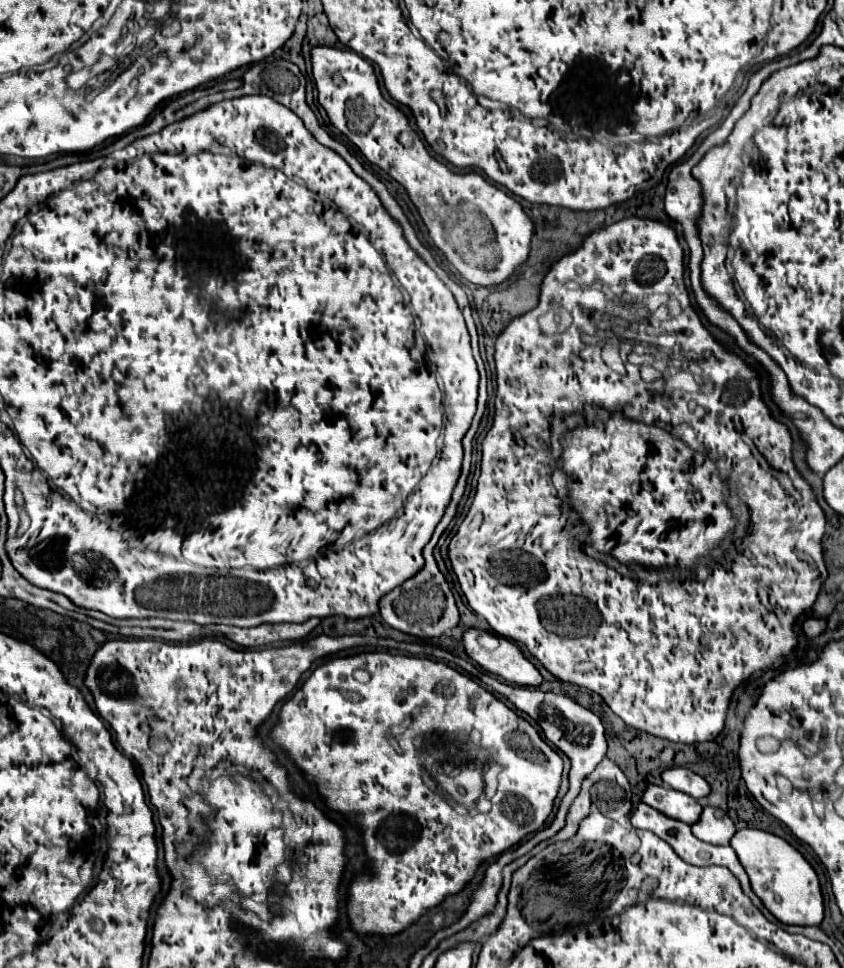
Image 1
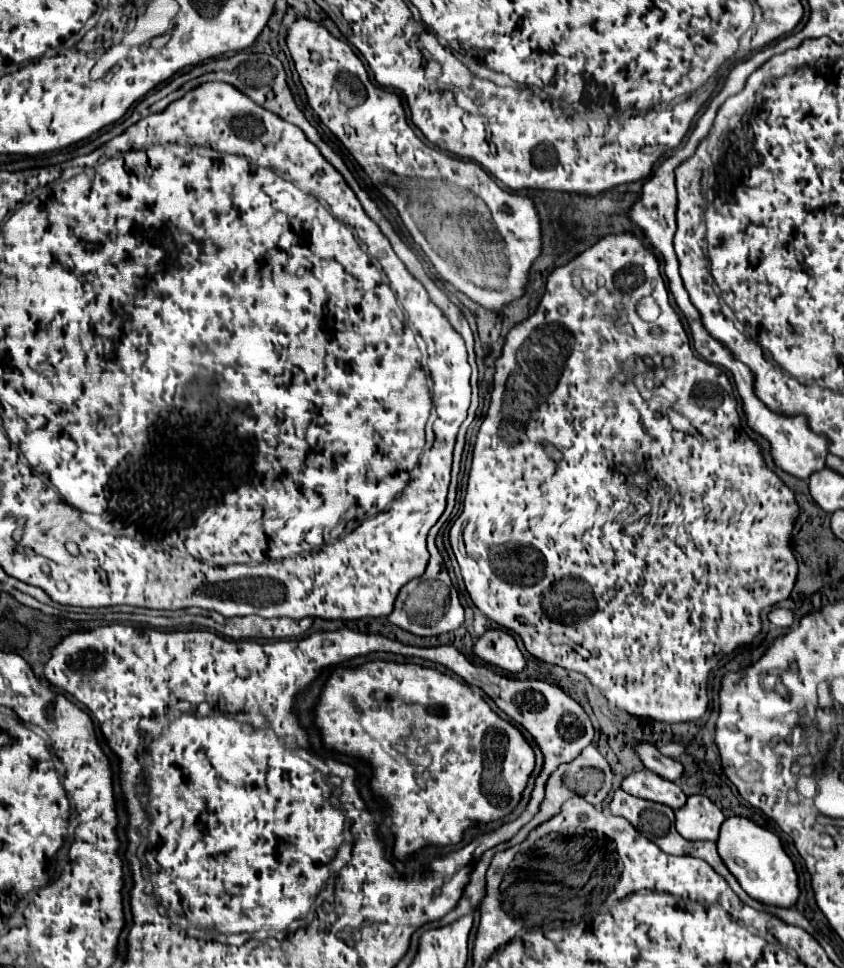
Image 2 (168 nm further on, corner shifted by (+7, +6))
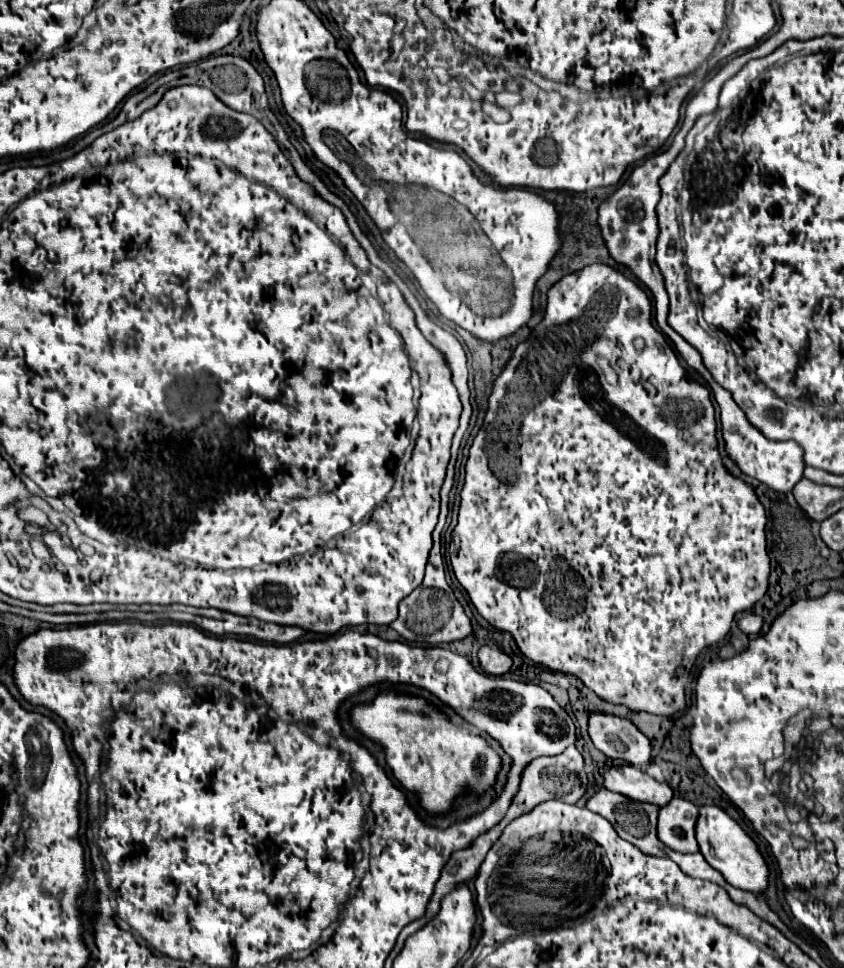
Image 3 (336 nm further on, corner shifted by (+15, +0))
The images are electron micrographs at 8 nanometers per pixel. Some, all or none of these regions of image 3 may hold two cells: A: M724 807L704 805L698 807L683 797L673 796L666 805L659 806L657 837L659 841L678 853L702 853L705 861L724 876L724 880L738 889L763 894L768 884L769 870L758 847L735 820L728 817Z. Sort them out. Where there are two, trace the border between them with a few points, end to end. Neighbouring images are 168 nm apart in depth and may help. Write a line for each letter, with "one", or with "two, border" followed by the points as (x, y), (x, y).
A: two, border (699, 807), (696, 812), (694, 828), (699, 851)

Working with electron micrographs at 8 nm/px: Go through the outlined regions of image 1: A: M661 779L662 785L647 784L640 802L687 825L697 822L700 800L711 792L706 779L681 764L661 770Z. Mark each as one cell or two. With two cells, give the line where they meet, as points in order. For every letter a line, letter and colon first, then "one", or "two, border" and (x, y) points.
A: two, border (663, 784), (665, 783), (699, 800)

